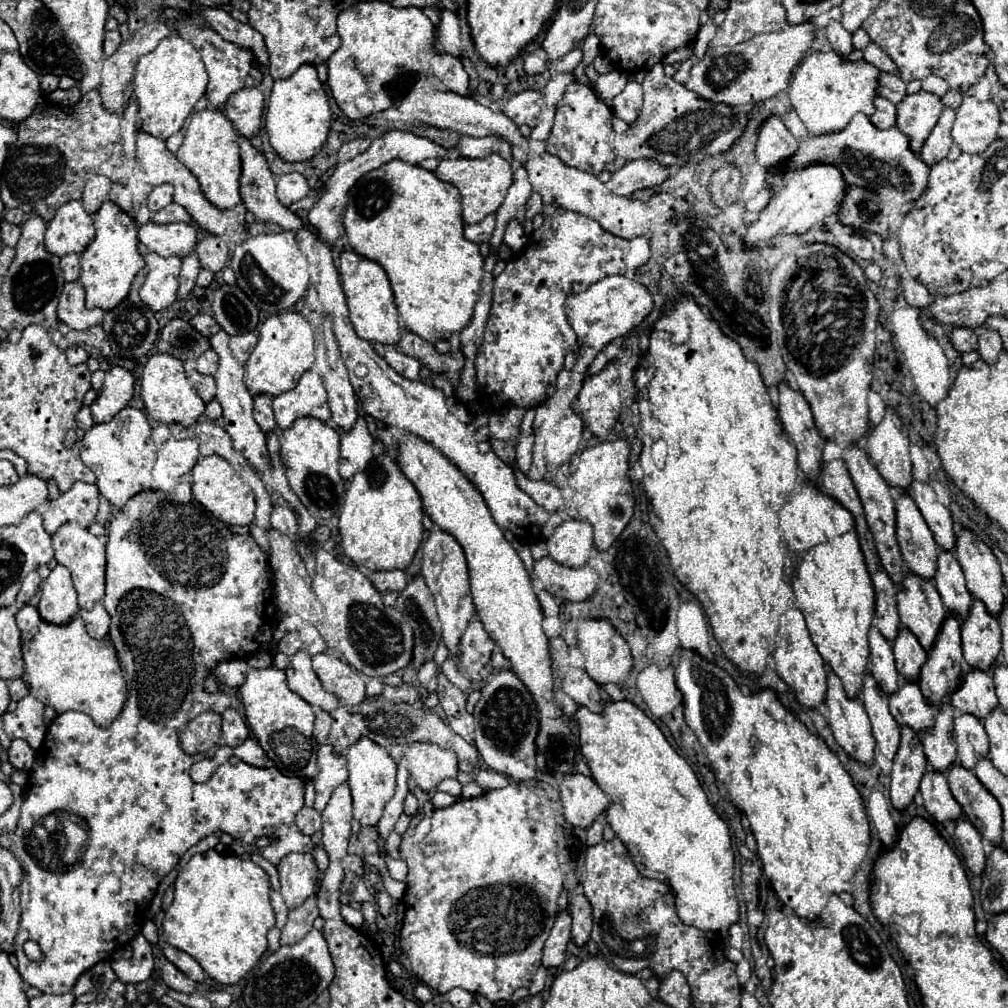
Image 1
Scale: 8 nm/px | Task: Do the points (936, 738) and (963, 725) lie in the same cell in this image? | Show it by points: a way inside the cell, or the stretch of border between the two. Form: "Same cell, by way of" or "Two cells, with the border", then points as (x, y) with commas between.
Two cells, with the border (956, 714), (954, 720), (954, 738), (957, 746), (958, 763)

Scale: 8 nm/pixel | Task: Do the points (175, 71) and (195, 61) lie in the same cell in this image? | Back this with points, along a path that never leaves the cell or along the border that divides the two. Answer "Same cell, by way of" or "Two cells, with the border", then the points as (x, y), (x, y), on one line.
Same cell, by way of (183, 64)

